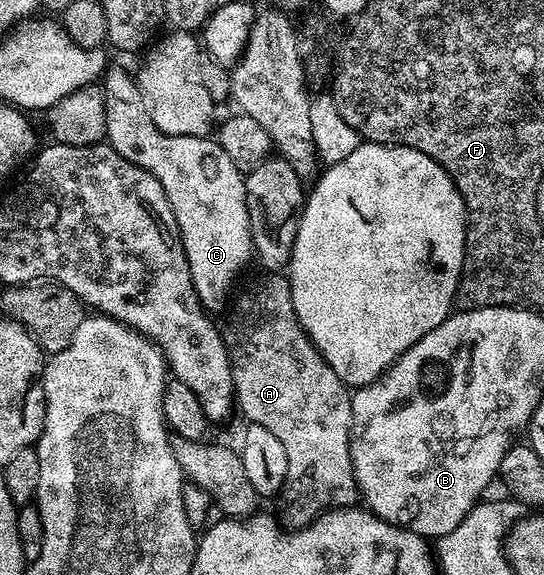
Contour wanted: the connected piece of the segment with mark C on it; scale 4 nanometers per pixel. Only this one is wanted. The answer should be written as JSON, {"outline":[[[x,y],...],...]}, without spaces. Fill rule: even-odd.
{"outline":[[[108,67],[101,77],[103,101],[105,102],[105,122],[107,123],[106,143],[111,145],[121,158],[129,158],[133,166],[141,166],[141,170],[149,170],[157,182],[165,190],[165,198],[173,210],[173,218],[179,227],[179,237],[185,250],[185,258],[189,262],[189,274],[193,278],[193,290],[197,290],[197,298],[208,314],[222,313],[228,307],[233,293],[236,291],[235,279],[243,272],[243,267],[253,260],[251,247],[251,227],[249,226],[249,210],[244,173],[225,154],[218,139],[206,136],[170,136],[157,126],[153,126],[153,118],[145,110],[141,102],[141,90],[136,77],[131,76],[123,68]]]}

